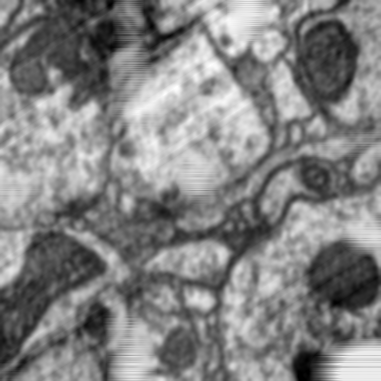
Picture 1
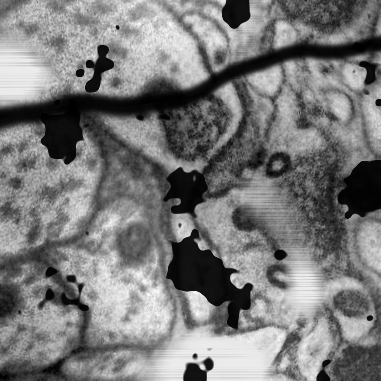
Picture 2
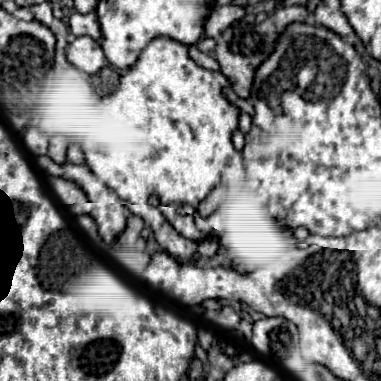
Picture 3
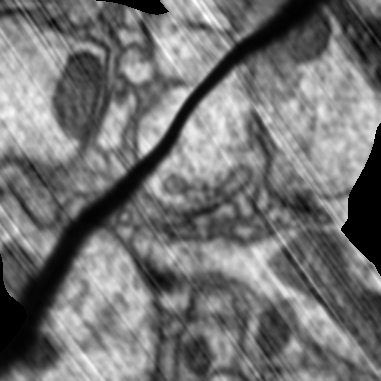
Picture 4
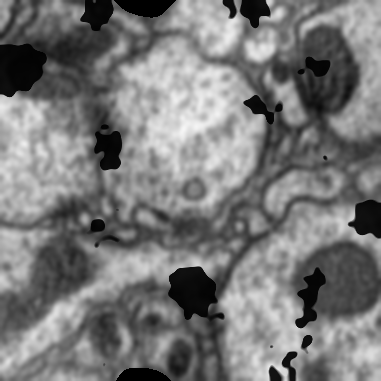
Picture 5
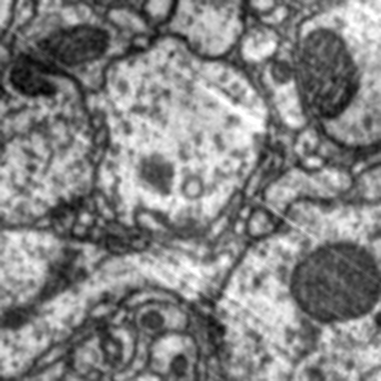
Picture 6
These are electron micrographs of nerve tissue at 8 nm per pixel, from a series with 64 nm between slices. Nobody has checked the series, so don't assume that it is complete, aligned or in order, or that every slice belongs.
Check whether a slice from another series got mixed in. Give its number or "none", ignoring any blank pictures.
2

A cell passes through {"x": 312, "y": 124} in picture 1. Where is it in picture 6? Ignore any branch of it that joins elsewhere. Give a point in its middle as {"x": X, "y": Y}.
{"x": 306, "y": 142}

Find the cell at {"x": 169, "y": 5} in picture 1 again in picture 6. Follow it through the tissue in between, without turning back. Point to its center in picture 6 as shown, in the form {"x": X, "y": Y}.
{"x": 210, "y": 20}

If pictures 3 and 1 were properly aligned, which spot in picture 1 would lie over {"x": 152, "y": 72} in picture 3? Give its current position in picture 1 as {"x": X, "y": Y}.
{"x": 201, "y": 64}

